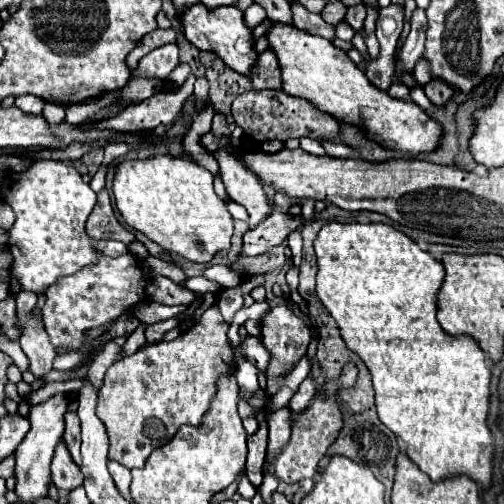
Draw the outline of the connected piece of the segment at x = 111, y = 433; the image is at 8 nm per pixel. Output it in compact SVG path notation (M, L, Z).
M212 304L202 318L190 330L182 332L172 342L156 342L142 346L136 354L124 356L122 360L114 362L102 382L98 394L98 408L96 414L104 422L108 438L110 438L110 458L124 464L126 468L140 468L144 466L146 458L156 446L164 446L182 424L198 426L202 422L204 412L208 410L210 400L216 394L216 378L220 372L234 372L232 348L226 338L228 324L224 322L218 304Z

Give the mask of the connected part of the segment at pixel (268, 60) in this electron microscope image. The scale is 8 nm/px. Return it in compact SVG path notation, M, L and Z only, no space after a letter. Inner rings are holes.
M266 50L264 54L258 56L256 66L252 66L248 74L252 88L254 90L280 90L282 88L282 78L280 78L280 66L272 50Z

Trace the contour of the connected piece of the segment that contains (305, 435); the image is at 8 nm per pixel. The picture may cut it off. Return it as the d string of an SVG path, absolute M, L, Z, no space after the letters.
M344 366L344 372L340 376L338 382L330 382L330 384L324 384L320 386L316 398L310 402L310 406L300 414L300 418L292 424L292 436L290 436L290 442L288 446L282 450L282 454L278 456L276 464L274 464L274 470L276 470L276 476L278 480L284 480L288 484L292 482L300 482L302 478L312 478L316 474L316 468L318 468L318 460L326 454L328 446L336 440L340 428L342 428L342 414L340 414L340 408L338 408L338 402L336 402L336 390L340 386L352 386L352 382L356 380L356 366Z

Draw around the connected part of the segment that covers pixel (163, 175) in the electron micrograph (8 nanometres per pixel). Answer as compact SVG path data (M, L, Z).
M156 154L144 160L126 160L114 170L114 198L124 222L146 234L160 248L190 262L206 264L220 250L228 252L232 216L212 188L212 172L188 158Z

